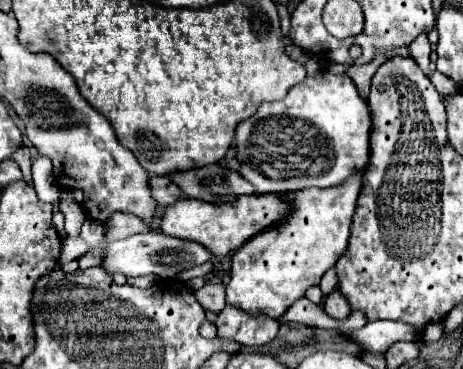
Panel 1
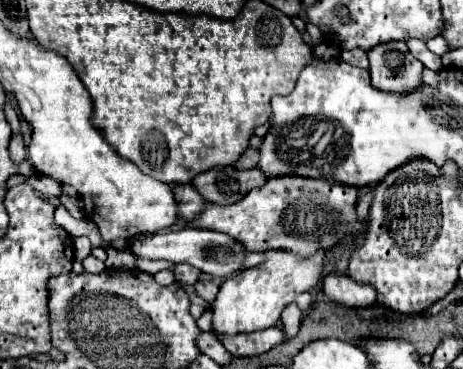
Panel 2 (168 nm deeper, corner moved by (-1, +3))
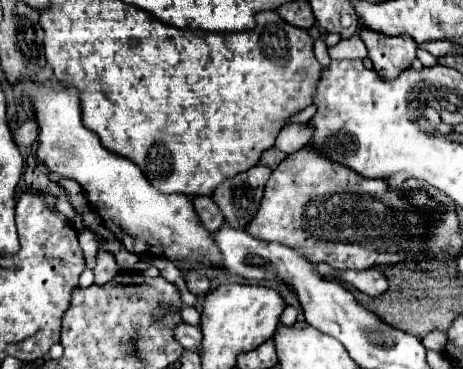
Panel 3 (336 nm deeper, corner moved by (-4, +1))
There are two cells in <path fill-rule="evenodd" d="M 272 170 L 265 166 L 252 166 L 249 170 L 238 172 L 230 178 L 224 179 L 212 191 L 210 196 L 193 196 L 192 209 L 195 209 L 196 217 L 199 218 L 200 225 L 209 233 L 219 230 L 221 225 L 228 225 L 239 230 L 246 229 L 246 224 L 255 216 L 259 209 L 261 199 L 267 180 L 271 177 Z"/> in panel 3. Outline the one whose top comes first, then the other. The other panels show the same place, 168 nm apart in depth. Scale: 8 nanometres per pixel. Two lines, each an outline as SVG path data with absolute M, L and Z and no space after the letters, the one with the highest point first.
M252 166L249 170L238 172L224 179L212 191L211 200L215 202L224 217L224 225L246 229L246 224L259 209L267 180L272 170L265 166Z
M193 196L192 209L195 209L196 217L199 218L200 225L209 233L214 230L219 230L221 225L224 225L223 214L210 196Z

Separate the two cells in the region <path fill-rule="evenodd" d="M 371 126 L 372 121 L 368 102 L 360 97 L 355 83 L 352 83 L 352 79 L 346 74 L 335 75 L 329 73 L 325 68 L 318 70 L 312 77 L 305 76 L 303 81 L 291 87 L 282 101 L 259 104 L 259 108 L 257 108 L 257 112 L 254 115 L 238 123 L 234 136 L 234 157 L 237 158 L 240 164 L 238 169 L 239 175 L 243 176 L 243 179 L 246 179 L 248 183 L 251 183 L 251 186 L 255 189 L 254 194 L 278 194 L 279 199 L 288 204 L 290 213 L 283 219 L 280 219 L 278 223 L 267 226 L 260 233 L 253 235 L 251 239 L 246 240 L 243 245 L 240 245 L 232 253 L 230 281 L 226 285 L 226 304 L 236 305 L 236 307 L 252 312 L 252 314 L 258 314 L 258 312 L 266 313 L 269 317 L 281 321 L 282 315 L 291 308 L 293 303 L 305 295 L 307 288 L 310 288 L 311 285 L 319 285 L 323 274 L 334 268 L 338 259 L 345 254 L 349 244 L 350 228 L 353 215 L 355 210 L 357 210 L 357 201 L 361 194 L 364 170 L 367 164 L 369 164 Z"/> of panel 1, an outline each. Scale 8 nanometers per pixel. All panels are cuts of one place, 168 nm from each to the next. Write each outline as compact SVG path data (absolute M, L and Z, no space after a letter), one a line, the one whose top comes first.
M322 68L317 71L312 77L305 76L303 81L291 87L290 91L287 92L287 96L282 99L282 101L277 102L264 102L259 104L257 112L250 116L248 119L244 119L241 123L238 123L235 128L235 158L239 161L239 175L243 176L251 186L254 187L254 194L266 195L266 194L283 194L284 192L291 193L295 191L302 191L302 189L308 188L330 188L334 186L339 186L350 177L354 169L366 168L369 164L369 152L370 152L370 132L371 132L371 114L368 107L368 102L363 100L359 92L357 92L357 87L355 83L352 83L352 79L346 74L335 75L329 73L327 69Z
M354 169L350 177L339 186L308 188L278 194L279 199L288 204L290 213L278 223L267 226L260 233L253 235L232 253L230 281L226 285L226 304L236 305L252 314L266 313L269 317L281 321L282 315L305 295L307 288L319 285L323 274L334 268L349 244L350 228L361 194L364 170Z

